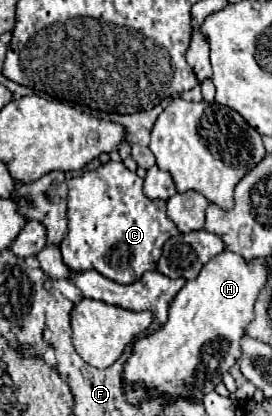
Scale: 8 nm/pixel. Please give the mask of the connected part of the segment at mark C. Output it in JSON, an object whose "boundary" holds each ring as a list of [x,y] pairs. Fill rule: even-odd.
{"boundary":[[[109,161],[97,171],[73,177],[67,197],[69,231],[61,241],[63,263],[71,271],[95,269],[107,279],[129,285],[145,271],[155,271],[169,237],[179,235],[177,225],[165,213],[163,199],[149,199],[143,193],[143,179],[123,163]]]}

